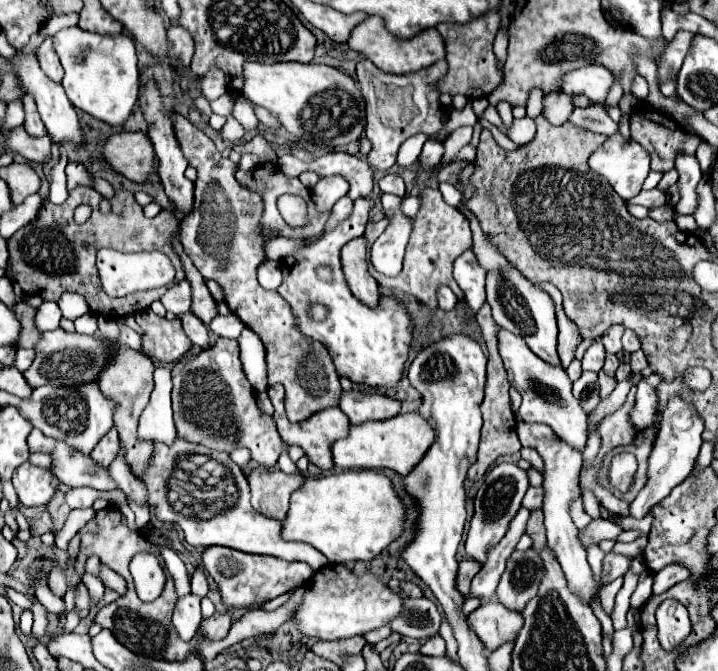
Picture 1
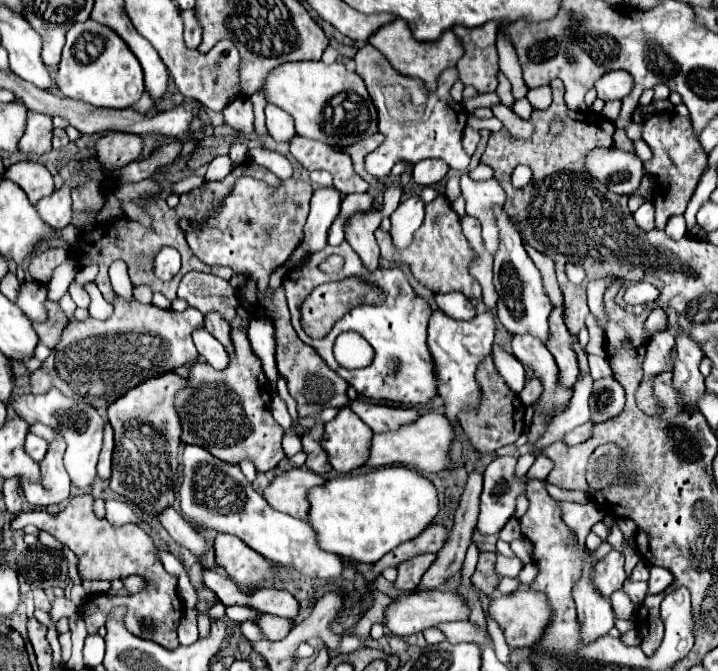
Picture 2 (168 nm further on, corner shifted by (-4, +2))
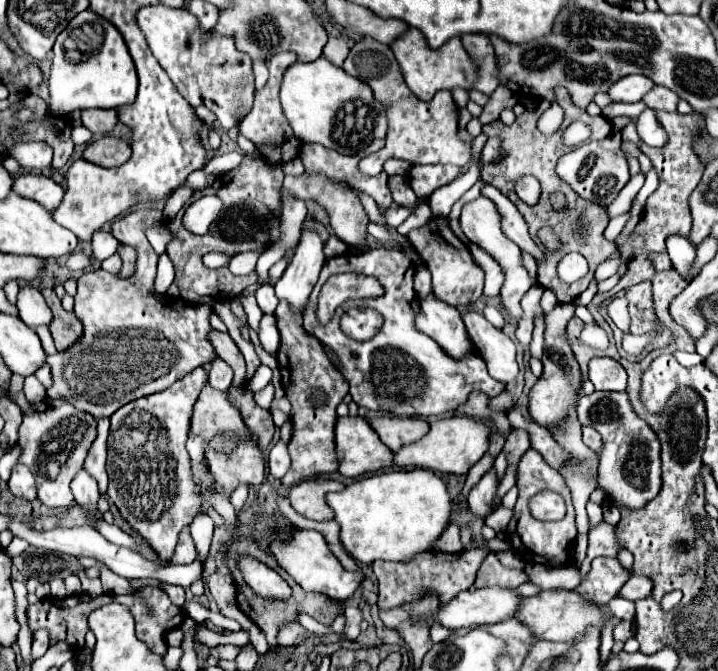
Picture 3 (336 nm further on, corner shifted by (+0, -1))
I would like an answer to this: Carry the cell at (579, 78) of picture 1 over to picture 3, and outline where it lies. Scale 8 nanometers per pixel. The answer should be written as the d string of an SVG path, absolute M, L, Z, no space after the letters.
M628 75L622 77L620 81L616 81L608 95L612 97L612 101L622 101L622 103L636 103L640 101L650 89L654 87L654 81L650 77L644 75Z

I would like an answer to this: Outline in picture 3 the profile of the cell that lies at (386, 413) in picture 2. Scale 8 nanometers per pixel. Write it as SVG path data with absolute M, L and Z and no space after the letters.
M374 417L370 419L370 425L380 435L382 443L392 451L422 439L430 429L428 419L424 421L416 417Z

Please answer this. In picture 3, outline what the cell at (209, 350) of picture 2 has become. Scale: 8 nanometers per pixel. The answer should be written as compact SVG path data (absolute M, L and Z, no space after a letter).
M216 357L210 365L210 385L218 391L226 391L232 383L232 369L228 369L228 363L224 363L220 357Z

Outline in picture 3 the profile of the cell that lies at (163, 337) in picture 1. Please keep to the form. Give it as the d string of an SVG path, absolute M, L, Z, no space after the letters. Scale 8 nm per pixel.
M136 209L112 223L112 235L116 239L132 239L132 247L138 253L136 259L136 273L130 279L118 279L108 271L86 271L78 279L78 291L74 295L74 313L84 323L84 335L76 345L68 351L56 353L48 357L48 365L52 369L52 387L48 389L48 397L66 399L76 405L76 409L92 413L96 419L110 417L122 405L164 391L174 381L182 379L184 375L192 373L196 367L202 367L216 359L216 351L208 339L210 327L210 305L190 303L182 297L158 295L154 289L154 275L156 275L156 261L158 255L146 239L146 229L156 227L162 223L158 209Z

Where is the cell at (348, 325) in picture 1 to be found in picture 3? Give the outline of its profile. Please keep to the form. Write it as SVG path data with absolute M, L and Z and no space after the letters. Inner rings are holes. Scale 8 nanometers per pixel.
M398 248L370 249L364 255L338 255L324 263L322 269L322 285L316 285L312 291L312 297L308 301L306 313L304 313L304 327L308 333L324 341L328 347L336 351L342 363L342 375L350 383L350 395L352 399L370 411L384 411L392 413L396 417L436 417L448 411L456 411L460 405L466 403L470 391L478 389L484 391L488 397L494 397L504 391L504 383L496 381L486 371L486 361L478 353L478 349L472 345L472 349L462 357L454 359L450 357L434 339L428 335L422 335L414 329L414 317L418 313L418 297L413 288L415 266L412 259ZM336 273L364 273L372 277L382 277L384 295L378 299L358 299L358 301L346 301L340 305L334 313L334 327L320 327L320 321L316 321L316 297L320 287L330 275ZM350 307L374 307L384 317L382 333L378 333L374 339L358 343L350 337L346 337L340 331L340 317Z

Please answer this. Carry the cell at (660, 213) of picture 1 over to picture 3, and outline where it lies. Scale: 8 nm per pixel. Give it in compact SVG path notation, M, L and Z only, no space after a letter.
M672 235L668 237L668 255L672 259L674 269L686 279L690 281L690 269L696 261L696 247L688 243L688 239L680 237L680 235Z

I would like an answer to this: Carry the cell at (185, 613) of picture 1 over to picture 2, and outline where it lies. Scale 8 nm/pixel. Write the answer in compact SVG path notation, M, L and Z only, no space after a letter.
M190 608L180 618L178 626L178 640L180 644L192 644L198 640L198 626L196 626L196 608Z

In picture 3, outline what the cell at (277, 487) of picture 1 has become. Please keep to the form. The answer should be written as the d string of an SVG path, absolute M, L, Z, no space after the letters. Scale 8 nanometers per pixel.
M314 477L314 479L306 479L298 485L294 485L290 489L290 503L292 507L302 513L308 519L314 521L330 521L334 519L334 511L328 507L326 503L326 495L330 491L342 491L346 485L334 479L326 479L326 477Z

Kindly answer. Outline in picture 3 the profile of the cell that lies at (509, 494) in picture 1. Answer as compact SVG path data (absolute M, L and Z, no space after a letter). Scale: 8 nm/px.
M494 469L488 471L468 493L468 505L470 511L474 513L476 519L486 519L492 513L492 505L494 505L494 495L496 495L498 483L496 483L496 475Z

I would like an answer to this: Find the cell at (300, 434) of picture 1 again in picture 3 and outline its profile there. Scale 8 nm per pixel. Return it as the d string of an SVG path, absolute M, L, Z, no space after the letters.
M338 417L336 453L340 461L338 471L344 477L358 477L362 473L392 467L394 459L392 451L362 417Z

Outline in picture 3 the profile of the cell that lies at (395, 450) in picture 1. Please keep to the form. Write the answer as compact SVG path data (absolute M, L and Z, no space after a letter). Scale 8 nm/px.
M468 415L434 419L430 421L430 431L420 441L406 445L404 449L394 453L394 465L400 467L412 465L412 467L426 467L442 473L468 475L470 467L476 465L482 459L482 455L488 451L488 439L490 439L490 425L486 425L480 419L472 419Z

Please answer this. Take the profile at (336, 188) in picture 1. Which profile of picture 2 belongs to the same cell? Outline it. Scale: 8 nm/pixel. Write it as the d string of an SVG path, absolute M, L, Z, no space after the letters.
M336 188L314 190L308 222L304 226L304 242L292 252L288 266L300 266L304 258L308 258L312 252L318 252L326 246L326 234L336 214L340 212L340 202L342 202L342 196Z

